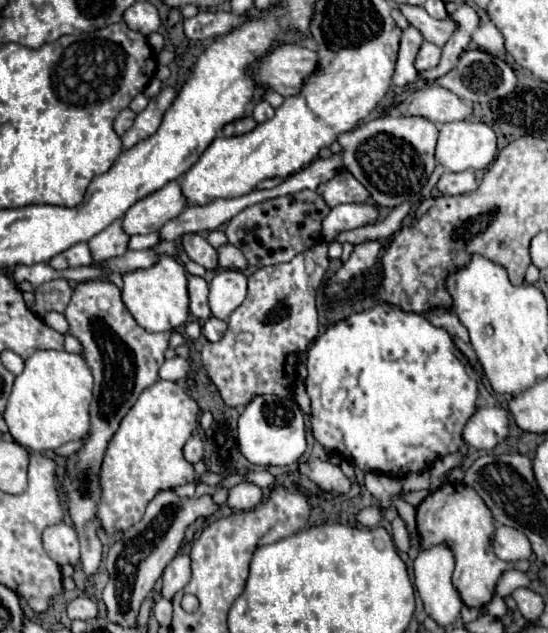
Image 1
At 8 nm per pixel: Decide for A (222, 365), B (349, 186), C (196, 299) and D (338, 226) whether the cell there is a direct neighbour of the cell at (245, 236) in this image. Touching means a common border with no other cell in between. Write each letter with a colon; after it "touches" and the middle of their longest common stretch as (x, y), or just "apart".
A: touches (289, 259)
B: touches (323, 199)
C: apart
D: touches (321, 223)

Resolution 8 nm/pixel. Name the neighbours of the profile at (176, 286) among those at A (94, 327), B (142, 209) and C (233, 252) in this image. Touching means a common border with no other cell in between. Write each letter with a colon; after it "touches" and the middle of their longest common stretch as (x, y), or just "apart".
A: touches (136, 321)
B: apart
C: apart

